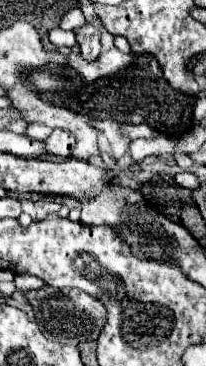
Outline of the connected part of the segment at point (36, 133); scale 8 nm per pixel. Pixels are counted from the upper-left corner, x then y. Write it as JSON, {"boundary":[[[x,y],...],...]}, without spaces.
{"boundary":[[[28,123],[26,131],[24,131],[26,137],[36,139],[36,141],[44,141],[50,133],[52,133],[52,129],[48,125],[42,125],[42,123]]]}

